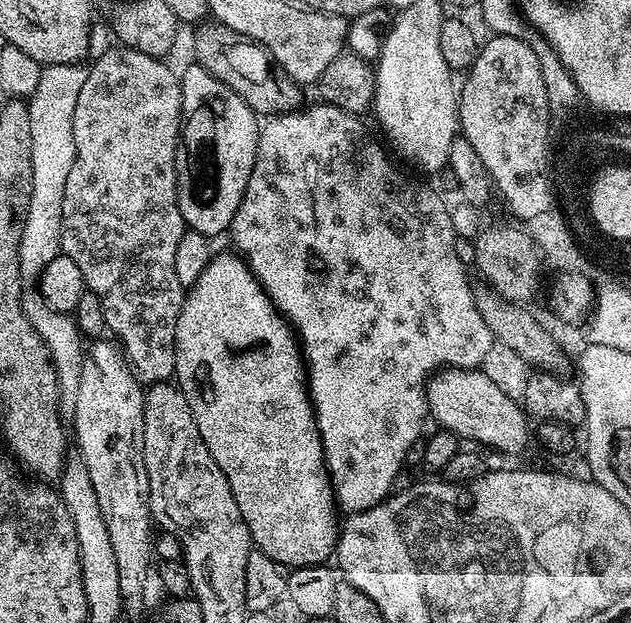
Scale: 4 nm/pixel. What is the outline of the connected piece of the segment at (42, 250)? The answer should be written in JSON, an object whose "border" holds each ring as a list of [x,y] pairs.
{"border":[[[85,63],[48,64],[42,68],[37,90],[30,104],[30,128],[32,154],[32,194],[30,223],[24,222],[18,261],[23,281],[37,281],[54,258],[62,250],[62,203],[64,202],[64,182],[72,171],[72,158],[76,158],[76,142],[72,134],[72,114],[76,110],[76,98],[86,81],[88,71]]]}

